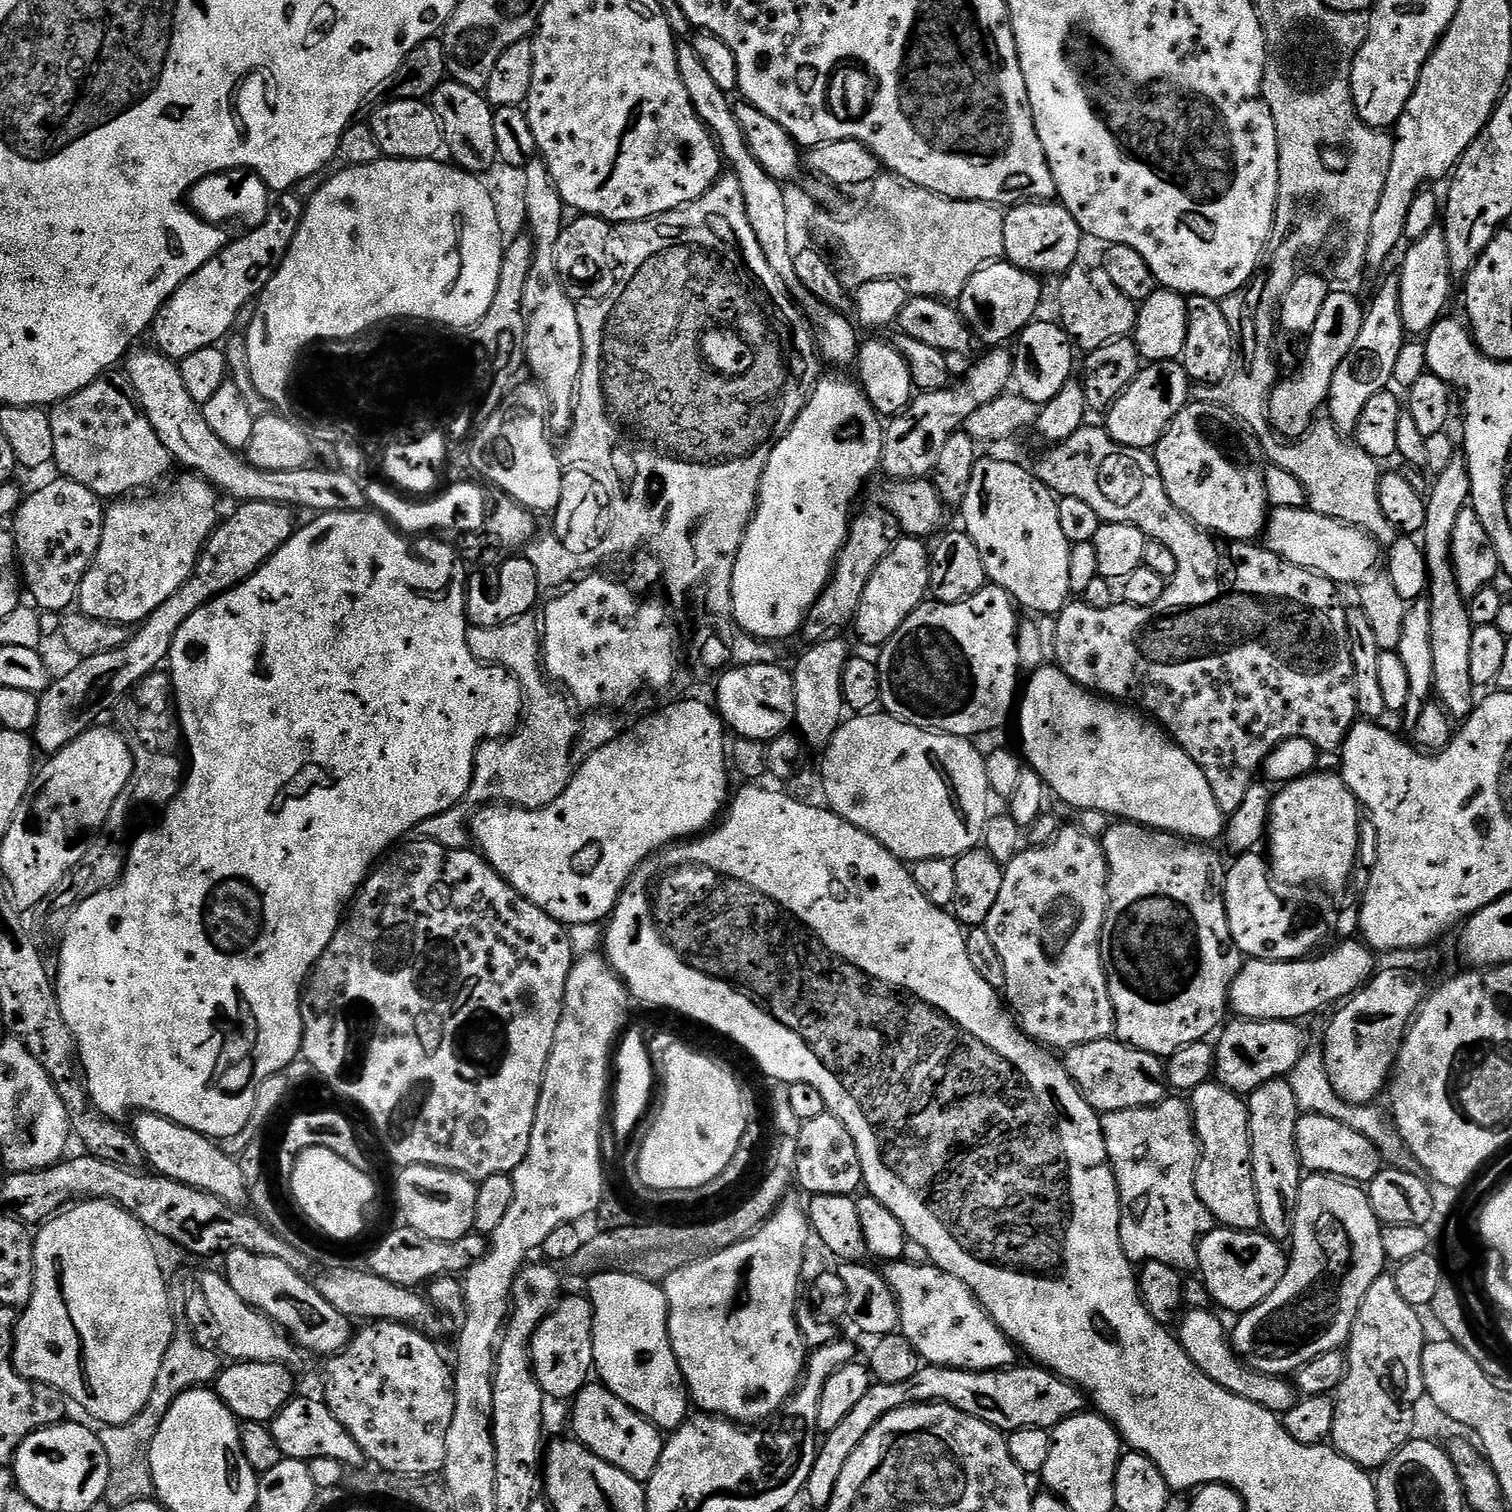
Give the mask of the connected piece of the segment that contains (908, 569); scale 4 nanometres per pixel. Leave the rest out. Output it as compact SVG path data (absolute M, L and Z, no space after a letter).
M904 536L893 544L890 554L878 562L874 574L870 574L870 582L866 582L866 591L862 593L862 602L856 611L854 629L860 635L864 644L884 644L893 635L899 633L900 628L918 610L918 606L925 603L929 595L930 582L930 548L923 539L915 536Z

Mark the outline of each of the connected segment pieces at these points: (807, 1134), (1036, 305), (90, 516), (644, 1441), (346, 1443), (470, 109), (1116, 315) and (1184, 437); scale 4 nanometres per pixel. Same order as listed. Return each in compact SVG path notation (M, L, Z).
M826 1111L822 1118L810 1118L800 1125L800 1136L794 1141L796 1148L796 1172L794 1168L794 1180L801 1184L812 1196L822 1194L834 1194L835 1196L852 1196L861 1191L864 1175L862 1174L862 1162L858 1158L858 1146L854 1138L850 1138L850 1130L838 1117Z
M993 262L979 268L958 297L958 311L964 323L972 329L975 339L984 346L1000 346L1003 340L1011 341L1033 320L1037 319L1040 308L1041 277L1016 268L1007 262Z
M55 479L49 484L42 485L29 500L27 497L16 509L11 521L13 524L10 524L10 531L16 538L16 559L23 587L27 595L28 592L32 595L31 603L45 613L63 613L77 603L82 578L89 566L96 561L98 546L102 542L102 526L106 511L105 501L86 490L86 486L73 480Z
M596 1382L585 1384L574 1398L572 1406L572 1428L576 1431L574 1436L579 1443L610 1466L630 1474L630 1478L641 1482L651 1478L664 1449L665 1437L661 1429Z
M293 1398L276 1417L270 1421L274 1434L274 1442L278 1442L278 1450L290 1460L305 1462L314 1458L334 1458L334 1462L342 1462L345 1469L356 1470L365 1463L366 1457L358 1442L350 1438L350 1434L332 1417L332 1412L323 1399L300 1400Z
M445 78L432 91L430 103L440 120L440 125L444 128L447 151L452 151L451 159L459 167L473 174L484 174L492 163L497 163L494 118L492 117L494 109L484 92L475 92L470 86L462 86L462 82Z
M1083 266L1071 268L1069 272L1059 277L1058 284L1060 284L1060 317L1058 320L1077 349L1084 348L1085 353L1093 352L1098 346L1106 346L1110 342L1131 337L1135 333L1137 301L1126 298L1126 294L1122 294L1118 286L1114 286L1110 274L1106 274L1103 267L1096 266L1089 272Z
M1190 402L1170 422L1166 434L1156 443L1154 455L1166 486L1166 494L1170 494L1170 502L1174 502L1174 506L1178 506L1186 518L1209 534L1225 536L1225 541L1252 542L1257 539L1255 536L1259 532L1261 535L1265 531L1270 505L1268 492L1264 488L1264 472L1252 461L1248 444L1240 437L1236 427L1237 421L1228 409L1219 408L1217 404Z

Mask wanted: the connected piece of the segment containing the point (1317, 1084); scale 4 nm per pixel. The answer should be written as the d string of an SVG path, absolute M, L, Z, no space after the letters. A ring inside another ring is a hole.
M1309 1043L1304 1049L1302 1058L1298 1060L1298 1066L1287 1077L1290 1082L1290 1090L1294 1090L1294 1098L1298 1098L1298 1106L1301 1113L1309 1112L1310 1114L1322 1114L1326 1118L1334 1118L1354 1130L1358 1134L1366 1134L1370 1142L1380 1151L1381 1161L1385 1165L1393 1168L1401 1168L1415 1176L1421 1175L1422 1169L1419 1162L1412 1157L1407 1146L1404 1144L1402 1134L1398 1130L1396 1121L1392 1119L1387 1111L1376 1108L1375 1103L1370 1104L1348 1104L1337 1094L1330 1078L1326 1074L1324 1065L1324 1049L1319 1043Z

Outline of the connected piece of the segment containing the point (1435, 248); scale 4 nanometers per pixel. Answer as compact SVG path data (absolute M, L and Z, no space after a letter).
M1437 226L1422 234L1420 240L1413 240L1407 245L1408 253L1404 256L1404 265L1400 268L1400 313L1405 333L1413 337L1423 337L1445 315L1444 307L1448 304L1448 295L1452 292L1454 277L1450 270L1450 258L1446 254L1444 229Z

